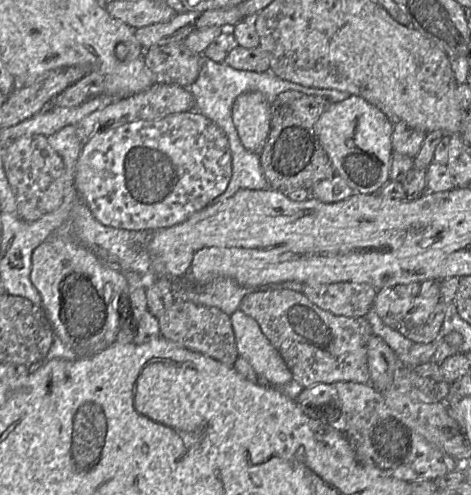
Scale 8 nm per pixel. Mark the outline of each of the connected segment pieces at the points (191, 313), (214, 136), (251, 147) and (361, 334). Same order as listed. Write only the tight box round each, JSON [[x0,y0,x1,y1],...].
[[156,299,239,367],[75,110,232,230],[232,91,271,153],[238,288,374,388]]

